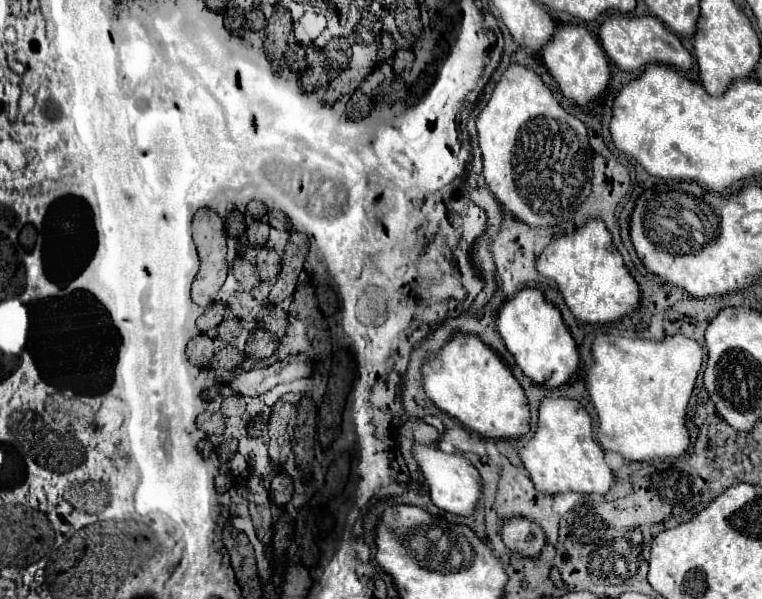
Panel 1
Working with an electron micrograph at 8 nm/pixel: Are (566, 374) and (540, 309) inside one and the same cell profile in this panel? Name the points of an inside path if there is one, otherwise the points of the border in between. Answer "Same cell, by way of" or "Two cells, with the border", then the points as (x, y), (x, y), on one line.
Same cell, by way of (542, 336)

